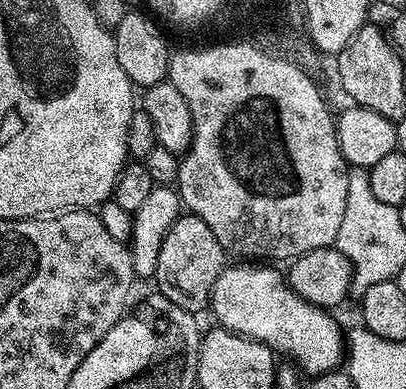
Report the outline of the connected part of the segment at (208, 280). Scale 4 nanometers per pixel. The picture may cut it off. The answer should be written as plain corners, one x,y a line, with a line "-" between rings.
180,214
169,226
165,242
161,242
161,254
157,254
157,270
153,277
157,292
176,303
185,311
199,314
211,302
211,291
225,267
225,253
221,242
213,238
213,230
201,222
201,218

